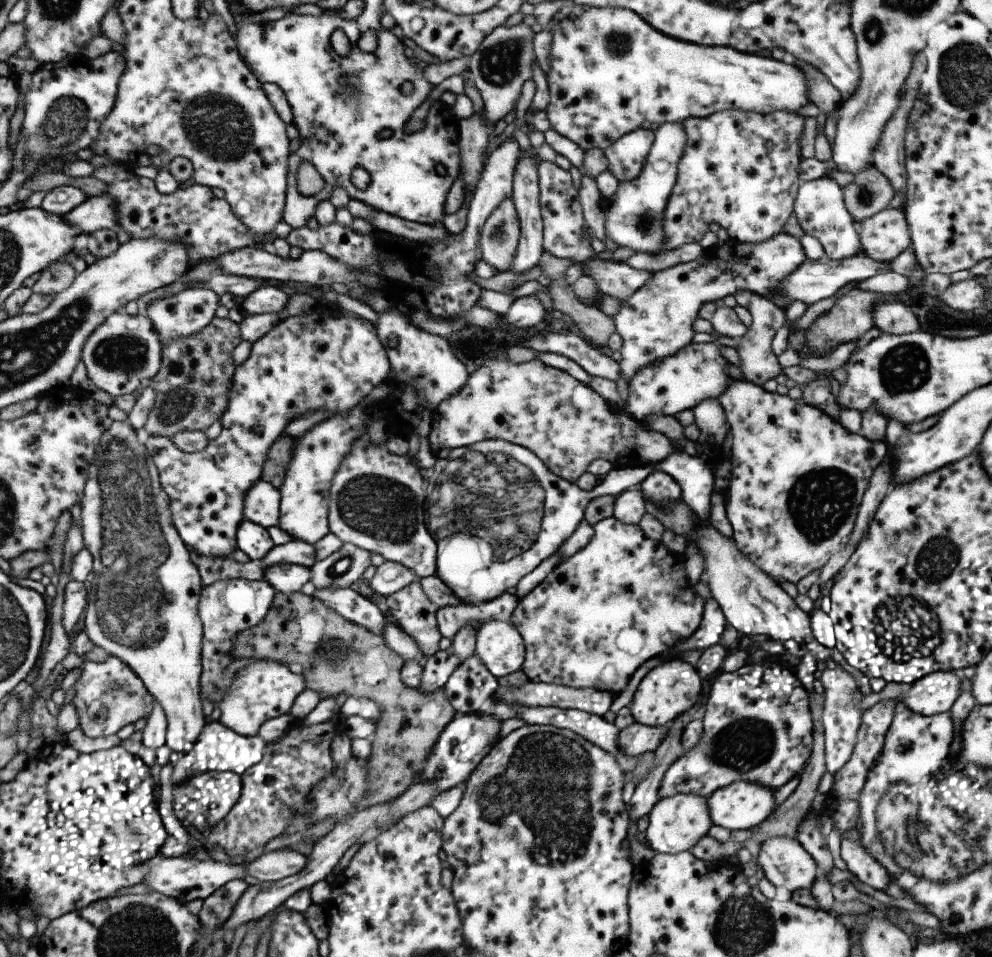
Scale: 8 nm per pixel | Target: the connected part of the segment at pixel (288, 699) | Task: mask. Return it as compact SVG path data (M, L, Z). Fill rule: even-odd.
M264 660L256 666L245 666L234 677L222 699L215 704L220 710L218 722L235 734L255 736L263 722L277 715L289 713L294 698L305 689L304 678L303 681L298 679L298 673L297 668L285 664L266 664Z

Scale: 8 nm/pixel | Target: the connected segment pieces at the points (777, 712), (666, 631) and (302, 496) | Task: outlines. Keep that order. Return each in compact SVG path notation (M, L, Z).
M746 662L730 673L720 670L709 688L707 702L698 714L702 722L700 741L667 767L659 785L659 798L692 794L707 799L714 790L739 781L757 783L775 790L790 778L799 776L812 747L812 718L807 700L806 691L795 677L793 667L785 662L767 668Z
M612 516L598 521L592 528L594 529L594 535L588 540L588 543L582 549L573 553L573 556L561 559L559 564L555 565L539 584L519 600L508 621L515 627L524 644L524 661L521 669L528 678L527 680L534 683L565 685L576 689L592 688L610 692L614 696L625 688L631 674L643 662L649 660L649 658L662 656L665 651L670 651L673 647L679 645L681 640L685 640L695 632L702 619L704 600L687 581L682 557L669 551L663 543L647 538L638 525L623 524Z
M357 404L345 413L330 414L327 419L310 428L299 440L295 441L291 460L287 465L283 482L278 488L280 505L276 524L291 540L314 545L329 533L328 488L330 482L340 460L348 455L354 438L365 434L367 422L369 421L363 408Z

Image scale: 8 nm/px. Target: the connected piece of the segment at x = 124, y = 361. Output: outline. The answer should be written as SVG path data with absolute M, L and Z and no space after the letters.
M114 312L87 339L82 362L85 364L88 378L116 399L137 391L141 384L150 382L158 374L162 347L158 330L147 315L141 312L134 316Z

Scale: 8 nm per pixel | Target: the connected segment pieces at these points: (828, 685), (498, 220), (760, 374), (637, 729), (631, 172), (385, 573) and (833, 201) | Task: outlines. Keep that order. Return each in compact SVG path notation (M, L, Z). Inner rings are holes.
M838 664L825 667L819 674L819 684L823 694L822 731L824 736L824 763L826 771L831 775L842 768L854 753L857 744L858 731L860 731L861 700L865 696L855 678Z
M504 198L485 219L480 230L479 246L482 260L496 272L507 271L516 250L520 228L510 198Z
M739 291L734 295L737 305L743 306L751 315L752 321L747 327L745 334L739 337L737 342L739 347L736 349L739 355L740 366L745 382L760 386L770 378L775 378L782 370L777 362L777 358L771 351L771 339L773 335L786 321L784 310L781 310L775 303L769 299L753 294L752 292Z
M673 722L656 727L648 727L633 723L624 729L621 729L618 734L618 739L622 744L622 752L635 755L639 752L657 750L657 747L663 742L664 738L670 732L669 726Z
M636 128L620 136L602 153L607 159L607 168L618 183L635 180L643 168L654 132L651 129Z
M385 561L376 568L369 580L369 586L373 592L386 597L415 580L417 576L412 570L403 565Z
M828 175L801 182L792 204L792 211L804 234L815 237L821 244L823 258L843 260L861 251L857 225L843 204L842 188Z

